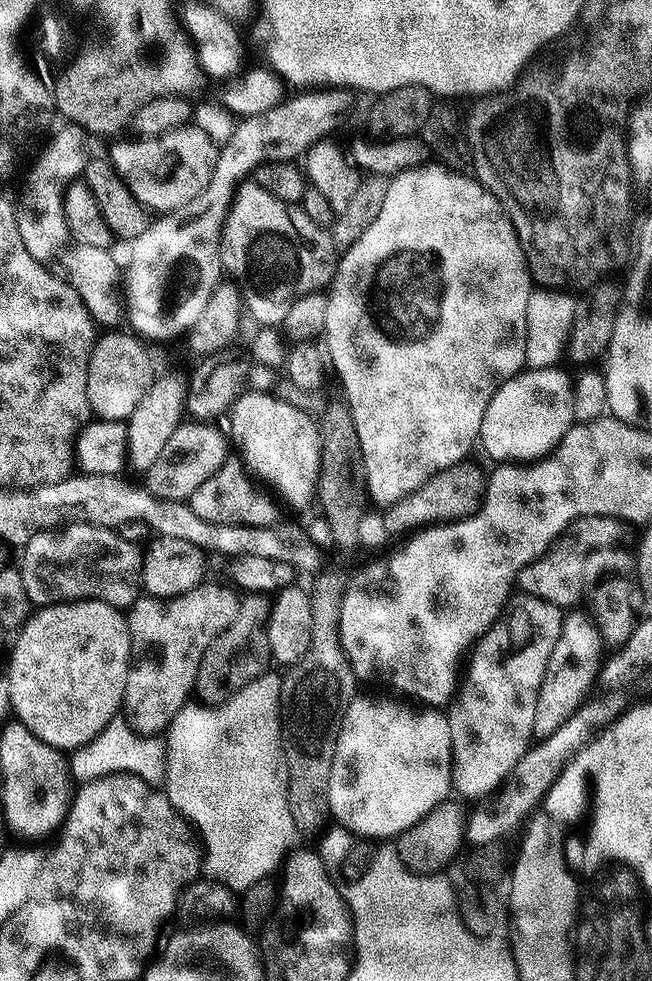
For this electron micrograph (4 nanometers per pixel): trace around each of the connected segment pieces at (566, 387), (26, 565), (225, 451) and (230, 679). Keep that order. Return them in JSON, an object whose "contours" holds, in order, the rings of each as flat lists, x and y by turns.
{"contours":[[[560,366,522,370,514,378,507,380,490,398,490,406,486,406,486,414,482,418,479,447,484,447,485,454,492,462,535,462,540,457,547,456,560,445,561,438,571,430,574,423,573,387,573,377,568,377]],[[72,522,30,538,22,548,22,562,18,567,32,604,50,607,80,600,100,600,121,610,131,607,139,599,144,557,154,550,154,543,124,538,119,547,116,535,108,528]],[[204,422,196,427,200,428,181,426,176,429,170,442,166,442,162,454,158,454,158,462,154,462,146,473,146,489,150,495,169,502,191,501,194,490,198,490,198,486,202,486,202,482,206,482,206,478,210,478,210,474,214,474,214,470,218,470,218,466,228,459,230,449,223,434,212,428,216,426]],[[249,592,240,596,238,615,234,622,210,642,198,666,194,689,195,703,205,706,225,704,235,692,242,690,252,680,263,676,270,664,268,651,268,614,270,600,265,593]]]}

